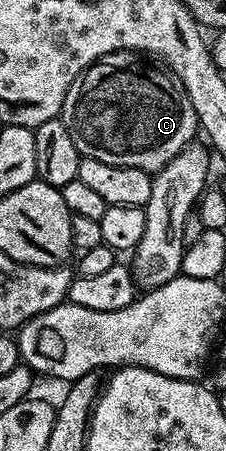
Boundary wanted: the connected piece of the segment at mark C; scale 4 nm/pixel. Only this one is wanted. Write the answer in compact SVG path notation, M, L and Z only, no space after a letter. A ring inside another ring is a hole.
M119 52L117 54L107 54L100 62L93 62L68 88L60 117L63 124L68 128L68 132L76 143L76 148L82 157L91 158L92 160L104 160L104 164L116 164L117 166L127 166L128 168L140 168L141 170L157 172L167 166L185 146L191 145L195 141L194 133L197 135L200 130L198 117L192 108L192 100L188 100L186 89L165 65L137 66L136 63L129 62L126 58L129 57L125 53Z

